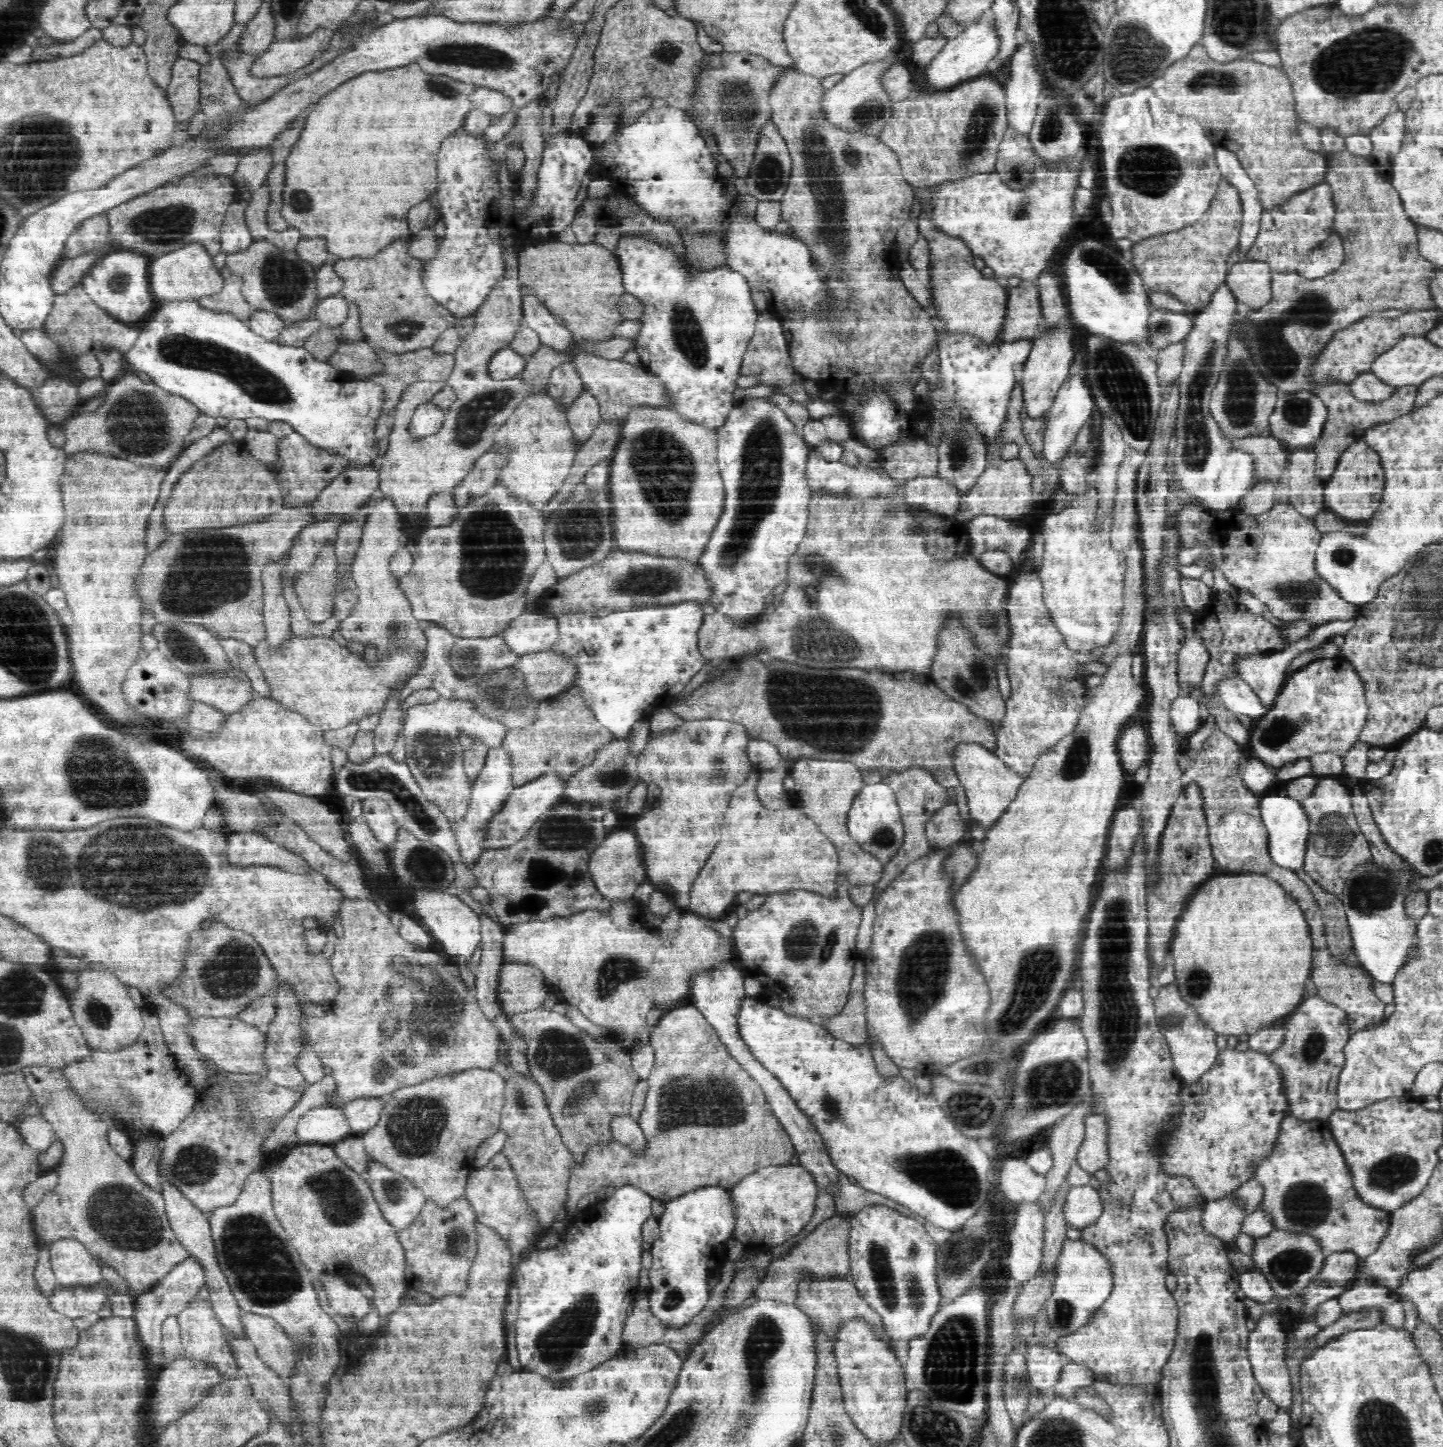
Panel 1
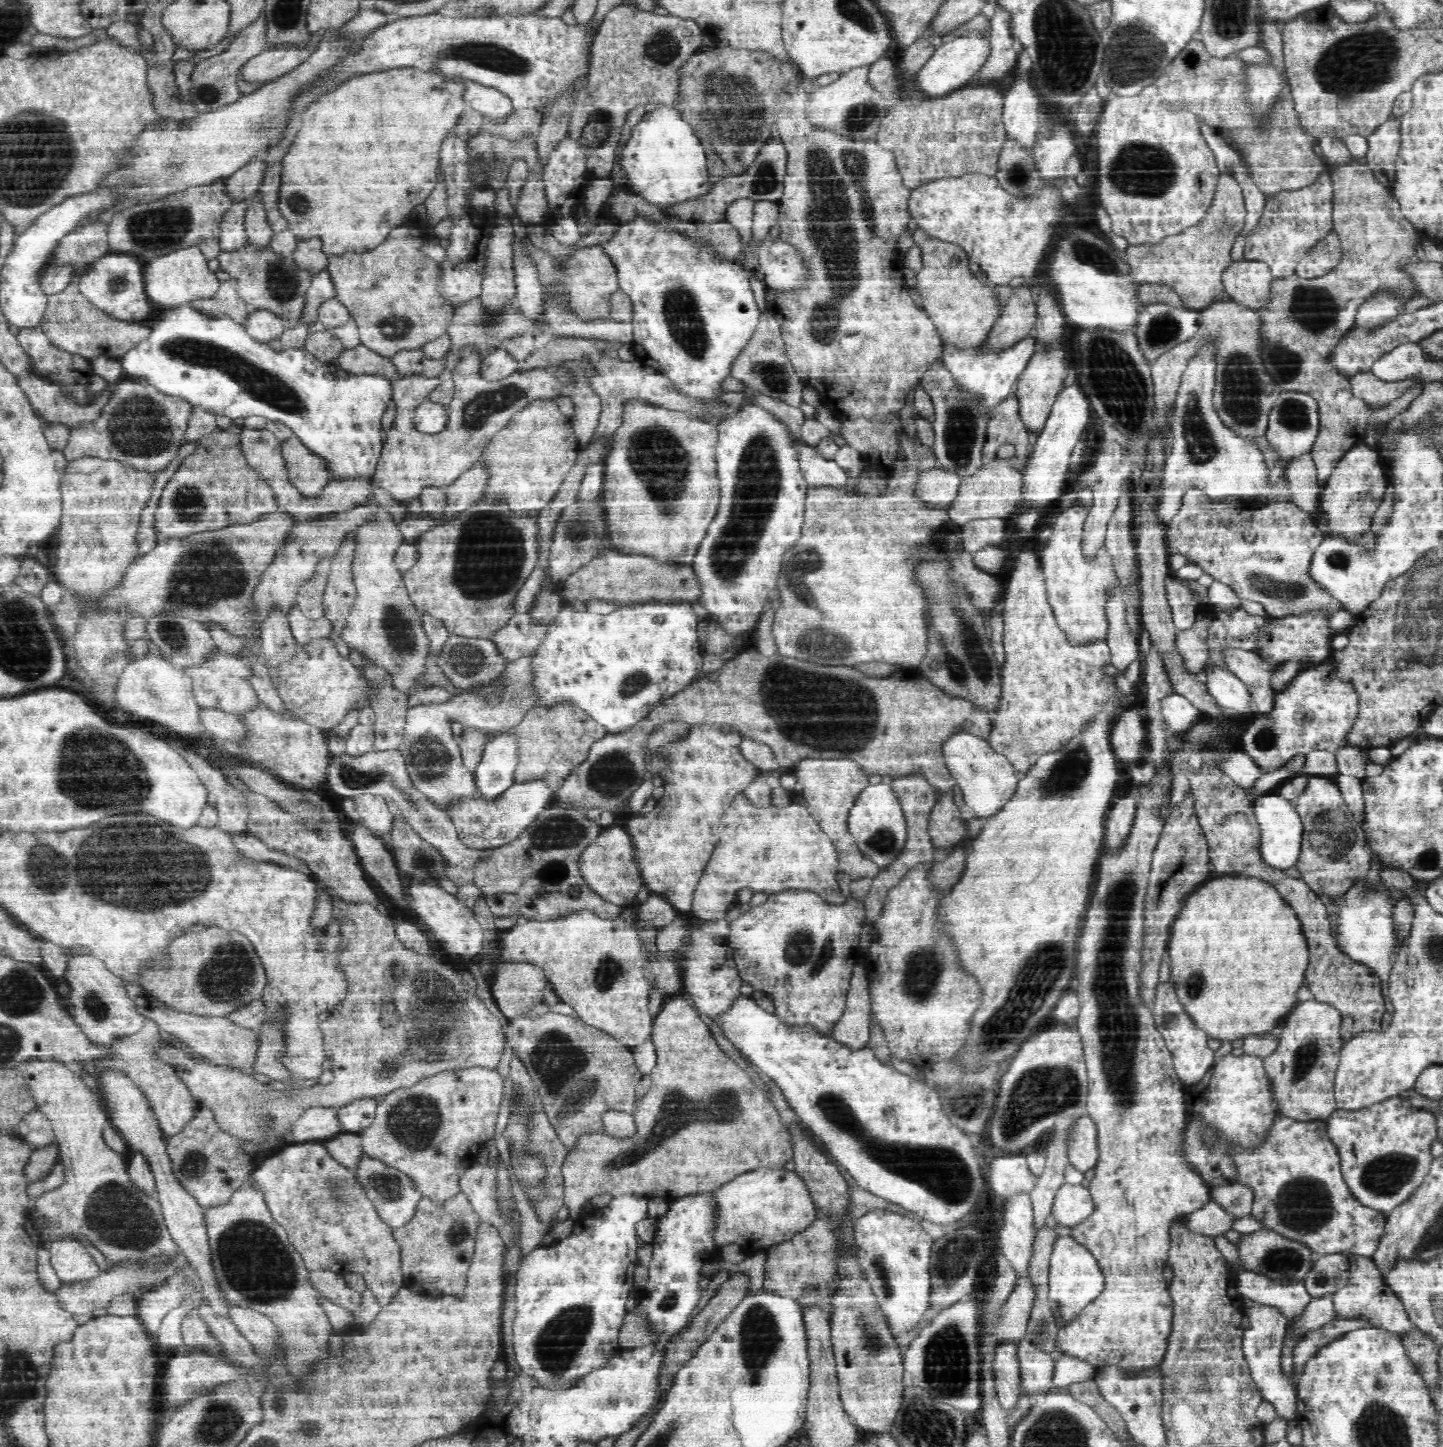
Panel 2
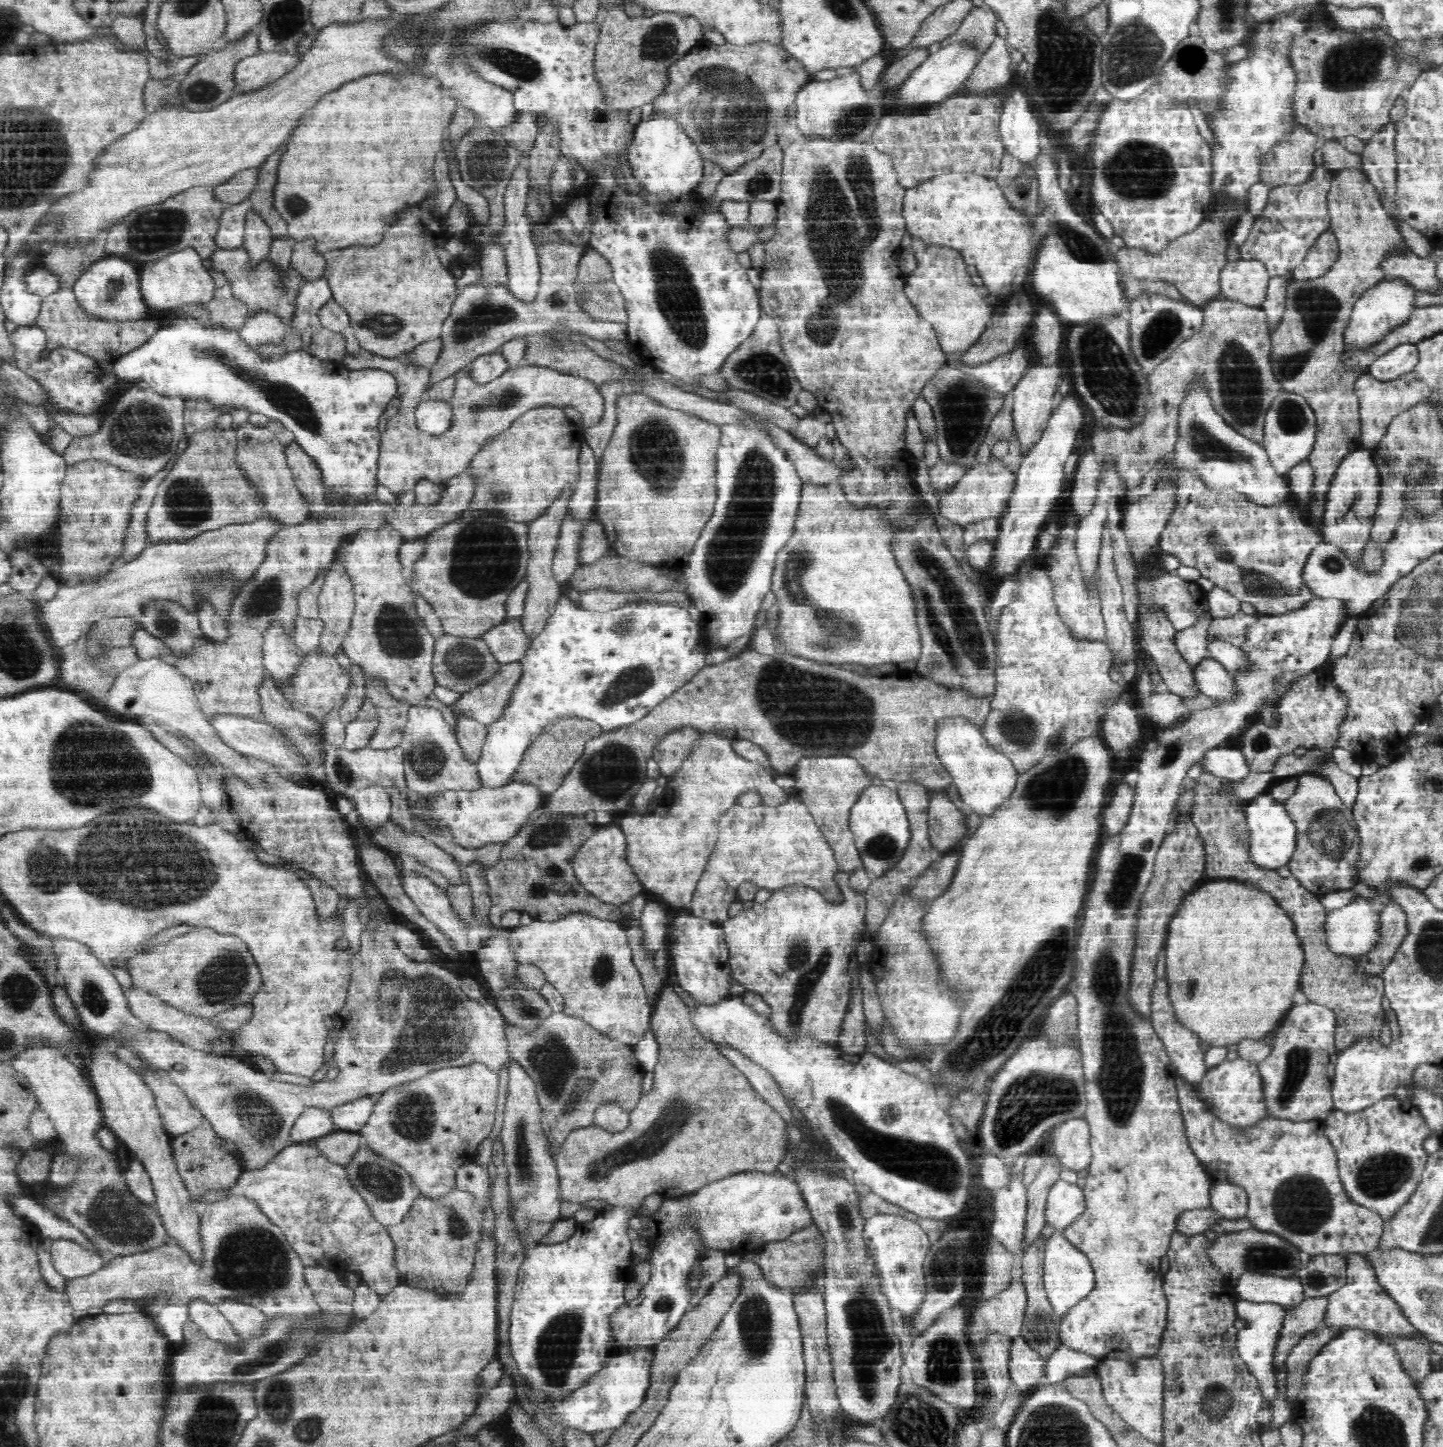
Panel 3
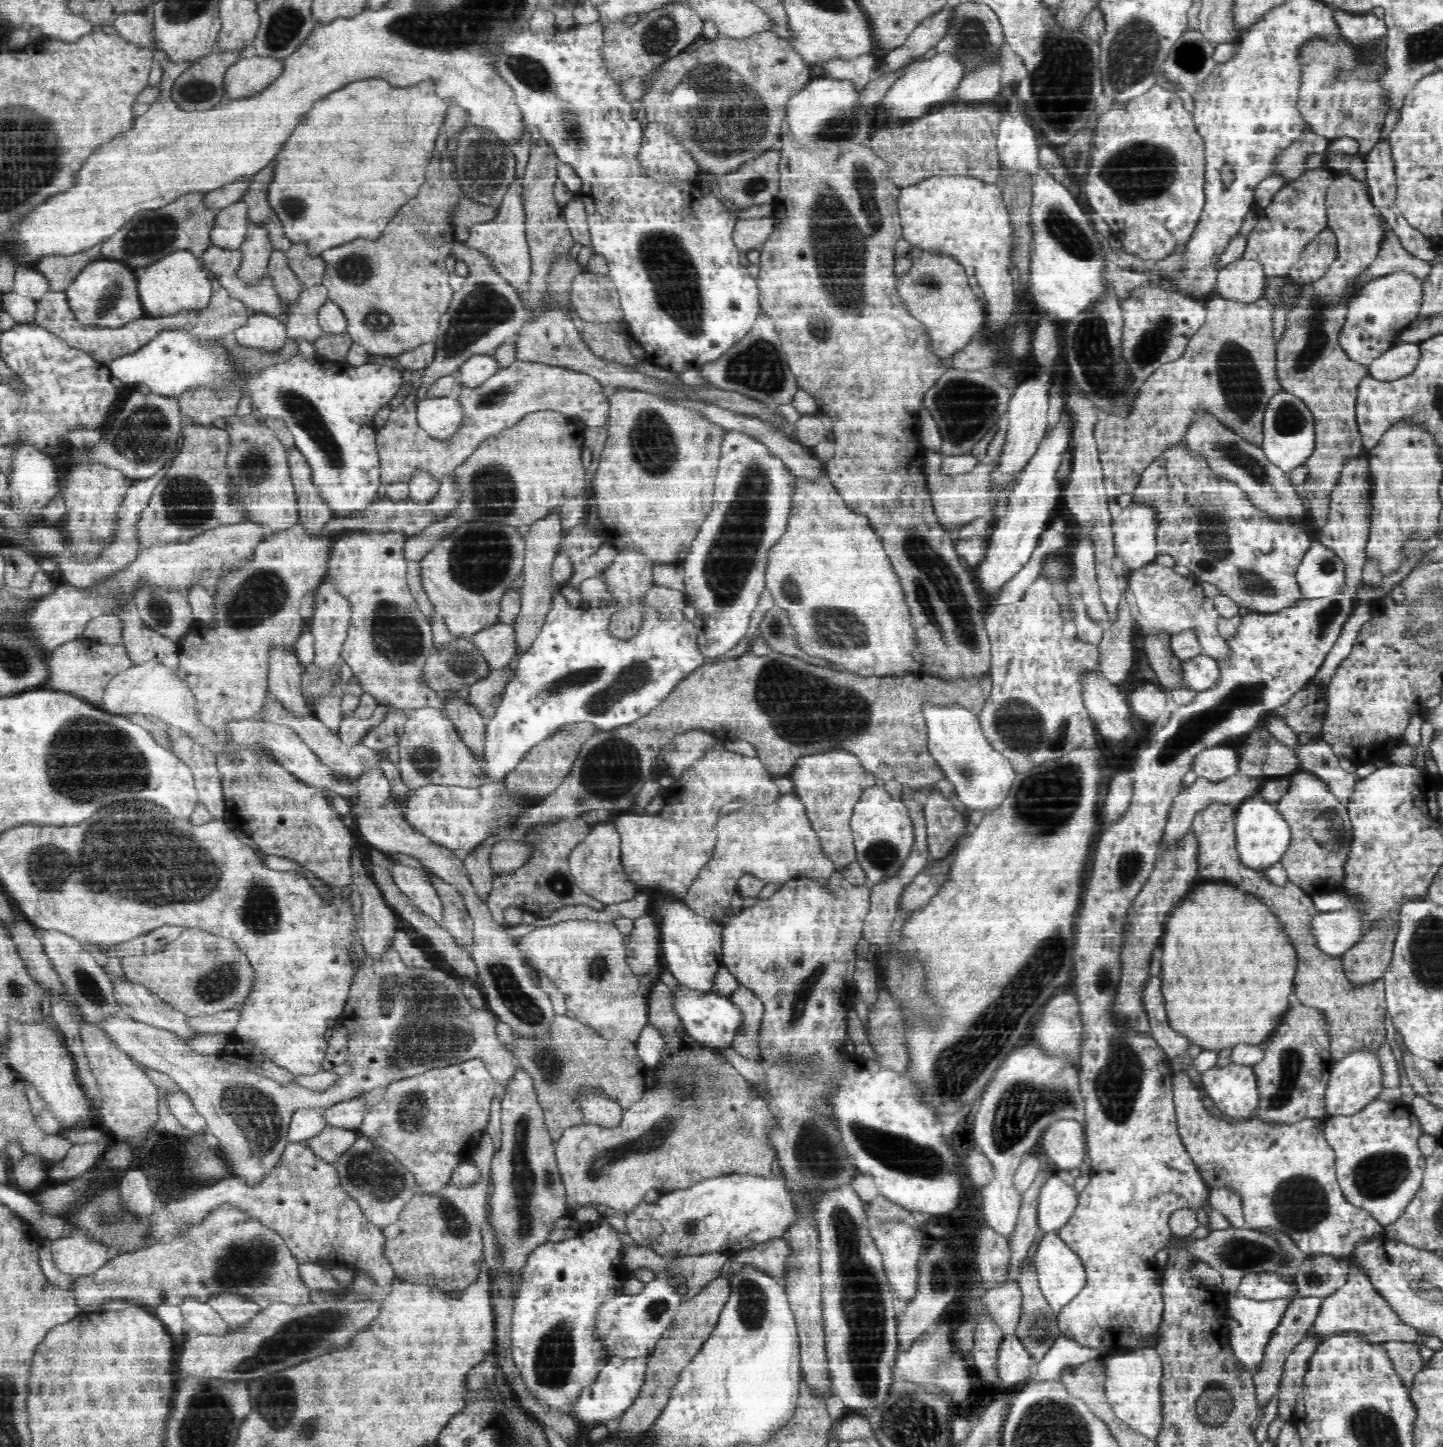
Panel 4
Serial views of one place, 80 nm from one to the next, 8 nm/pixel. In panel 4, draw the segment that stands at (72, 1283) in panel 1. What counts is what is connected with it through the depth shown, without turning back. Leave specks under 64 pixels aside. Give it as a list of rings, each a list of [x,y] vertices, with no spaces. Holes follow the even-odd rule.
[[[84,1230],[53,1240],[50,1245],[54,1264],[71,1277],[92,1274],[110,1260],[110,1249],[92,1240]]]

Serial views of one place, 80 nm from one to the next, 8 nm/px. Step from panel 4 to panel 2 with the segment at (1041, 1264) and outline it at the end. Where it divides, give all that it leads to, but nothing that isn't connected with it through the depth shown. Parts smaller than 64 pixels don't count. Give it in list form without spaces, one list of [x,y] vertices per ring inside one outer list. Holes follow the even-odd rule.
[[[1072,1236],[1060,1237],[1051,1256],[1049,1291],[1047,1292],[1048,1307],[1052,1311],[1058,1330],[1065,1329],[1080,1319],[1086,1307],[1092,1306],[1102,1298],[1105,1294],[1105,1286],[1104,1268],[1101,1268],[1100,1260],[1094,1256],[1092,1249],[1086,1248]]]

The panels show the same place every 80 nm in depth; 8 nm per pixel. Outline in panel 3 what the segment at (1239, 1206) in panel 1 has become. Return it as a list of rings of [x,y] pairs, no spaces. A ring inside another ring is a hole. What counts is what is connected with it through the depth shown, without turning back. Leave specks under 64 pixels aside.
[[[1212,1205],[1183,1212],[1176,1222],[1180,1232],[1192,1236],[1203,1236],[1208,1230],[1216,1230],[1226,1220],[1225,1216],[1218,1212]]]

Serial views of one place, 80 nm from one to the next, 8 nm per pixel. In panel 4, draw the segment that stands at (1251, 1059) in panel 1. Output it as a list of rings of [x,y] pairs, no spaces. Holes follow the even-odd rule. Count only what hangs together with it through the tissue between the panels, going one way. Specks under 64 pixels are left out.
[[[1232,1062],[1222,1068],[1213,1067],[1203,1074],[1199,1088],[1206,1100],[1209,1100],[1210,1106],[1214,1107],[1224,1120],[1244,1123],[1258,1118],[1260,1114],[1261,1096],[1254,1065]],[[1216,1186],[1211,1188],[1209,1204],[1218,1214],[1228,1219],[1236,1228],[1247,1226],[1243,1213],[1243,1198],[1233,1188]]]

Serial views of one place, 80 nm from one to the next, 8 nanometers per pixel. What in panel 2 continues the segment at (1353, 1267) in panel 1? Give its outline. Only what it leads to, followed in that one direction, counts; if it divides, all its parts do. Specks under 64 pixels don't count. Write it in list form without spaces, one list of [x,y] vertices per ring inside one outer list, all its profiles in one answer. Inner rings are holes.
[[[1346,1252],[1325,1254],[1318,1258],[1314,1268],[1303,1280],[1313,1296],[1322,1292],[1335,1293],[1350,1283],[1351,1255]]]

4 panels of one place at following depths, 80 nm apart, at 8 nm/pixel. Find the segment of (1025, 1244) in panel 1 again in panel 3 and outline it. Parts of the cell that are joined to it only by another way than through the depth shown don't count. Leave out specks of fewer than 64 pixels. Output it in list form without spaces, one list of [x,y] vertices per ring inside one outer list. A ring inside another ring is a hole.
[[[1014,1181],[1009,1187],[996,1191],[993,1194],[993,1210],[995,1219],[991,1226],[991,1237],[996,1239],[1012,1255],[1019,1270],[1021,1258],[1028,1248],[1025,1246],[1028,1216],[1027,1186],[1022,1182]]]

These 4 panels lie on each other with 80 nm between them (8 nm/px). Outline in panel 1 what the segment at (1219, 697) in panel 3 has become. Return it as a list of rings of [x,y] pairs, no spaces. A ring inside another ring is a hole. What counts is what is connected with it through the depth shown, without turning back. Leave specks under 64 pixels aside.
[[[1240,677],[1222,682],[1219,686],[1219,696],[1226,708],[1233,713],[1245,714],[1257,720],[1272,708],[1272,705],[1265,706],[1256,691]]]

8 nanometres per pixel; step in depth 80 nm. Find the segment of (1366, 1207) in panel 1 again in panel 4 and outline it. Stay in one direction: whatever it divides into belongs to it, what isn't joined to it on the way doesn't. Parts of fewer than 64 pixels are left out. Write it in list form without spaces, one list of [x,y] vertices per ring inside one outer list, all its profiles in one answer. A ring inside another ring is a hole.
[[[1182,1071],[1173,1076],[1173,1095],[1176,1105],[1178,1128],[1181,1137],[1201,1169],[1210,1188],[1233,1188],[1243,1198],[1243,1213],[1249,1228],[1278,1231],[1286,1235],[1306,1257],[1332,1255],[1346,1258],[1360,1245],[1375,1241],[1383,1234],[1384,1225],[1371,1212],[1352,1204],[1341,1191],[1335,1151],[1325,1138],[1324,1119],[1304,1119],[1294,1124],[1285,1121],[1264,1120],[1260,1116],[1244,1123],[1234,1123],[1214,1116],[1203,1101],[1199,1087]]]

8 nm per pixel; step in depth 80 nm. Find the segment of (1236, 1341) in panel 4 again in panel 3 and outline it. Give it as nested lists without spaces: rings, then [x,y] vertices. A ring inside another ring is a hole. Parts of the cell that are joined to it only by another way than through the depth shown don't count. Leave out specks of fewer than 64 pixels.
[[[1242,1299],[1237,1302],[1238,1318],[1247,1321],[1246,1326],[1239,1330],[1237,1347],[1242,1360],[1249,1366],[1252,1376],[1258,1381],[1260,1392],[1267,1403],[1273,1408],[1272,1427],[1281,1427],[1293,1416],[1294,1400],[1286,1392],[1280,1392],[1278,1386],[1278,1366],[1275,1365],[1276,1347],[1278,1346],[1282,1329],[1284,1328],[1286,1311],[1280,1305],[1270,1303],[1253,1303]]]

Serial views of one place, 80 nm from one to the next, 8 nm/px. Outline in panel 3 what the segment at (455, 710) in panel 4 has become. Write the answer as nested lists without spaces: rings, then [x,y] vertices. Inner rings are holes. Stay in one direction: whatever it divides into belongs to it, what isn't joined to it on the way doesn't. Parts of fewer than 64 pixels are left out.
[[[462,717],[457,721],[456,736],[459,742],[464,760],[474,766],[481,758],[482,747],[487,737],[488,728],[476,721]]]

